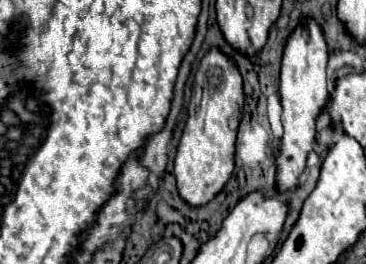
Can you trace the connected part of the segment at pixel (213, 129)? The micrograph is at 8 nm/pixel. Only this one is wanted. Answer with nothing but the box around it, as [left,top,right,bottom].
[174,47,244,205]

